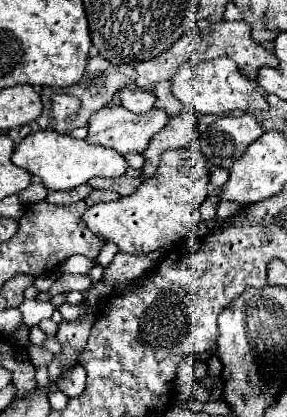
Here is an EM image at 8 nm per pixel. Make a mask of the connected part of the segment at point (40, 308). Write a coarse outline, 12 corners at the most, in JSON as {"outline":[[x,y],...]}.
{"outline":[[24,299],[18,307],[22,321],[30,330],[50,318],[52,302]]}

